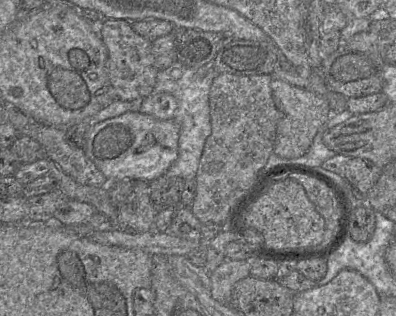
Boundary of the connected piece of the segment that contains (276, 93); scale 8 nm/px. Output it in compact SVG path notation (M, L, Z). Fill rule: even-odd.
M272 77L270 85L273 100L281 113L273 153L282 158L300 157L310 148L318 130L328 122L332 112L324 98L307 89L293 86L276 77Z

